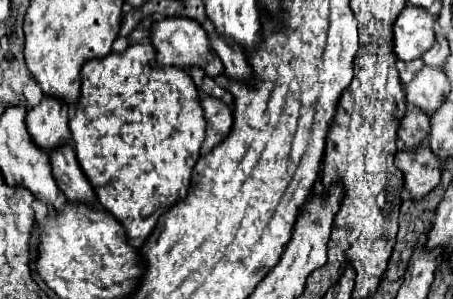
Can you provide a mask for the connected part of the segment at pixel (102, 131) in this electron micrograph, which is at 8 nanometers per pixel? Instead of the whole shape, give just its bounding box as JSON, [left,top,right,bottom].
[69,44,205,242]

